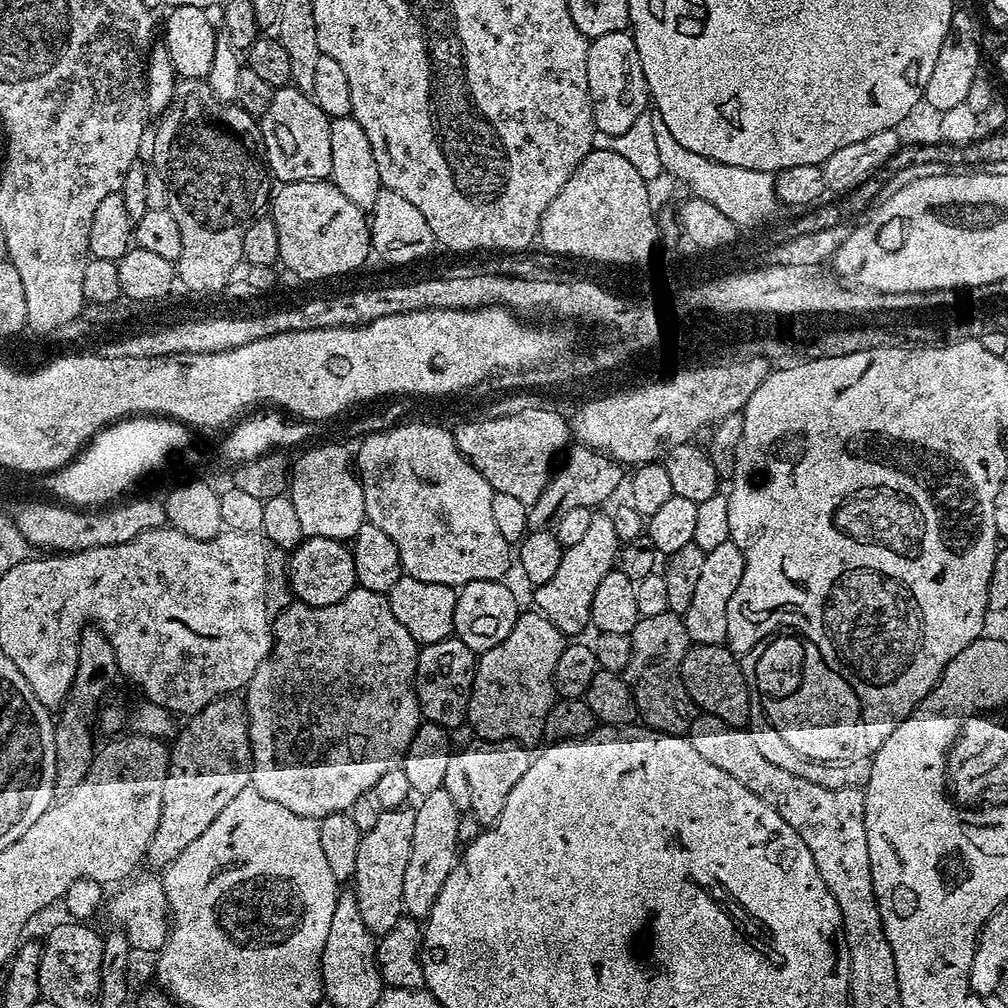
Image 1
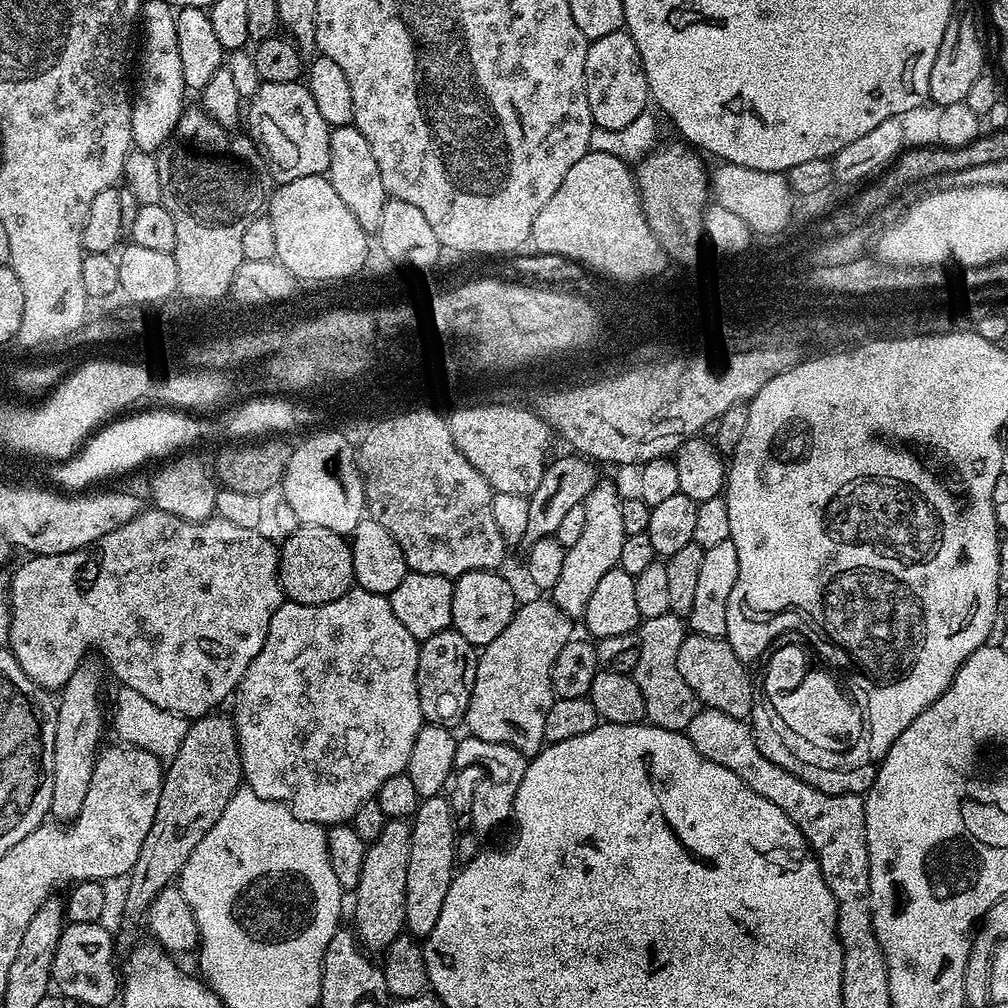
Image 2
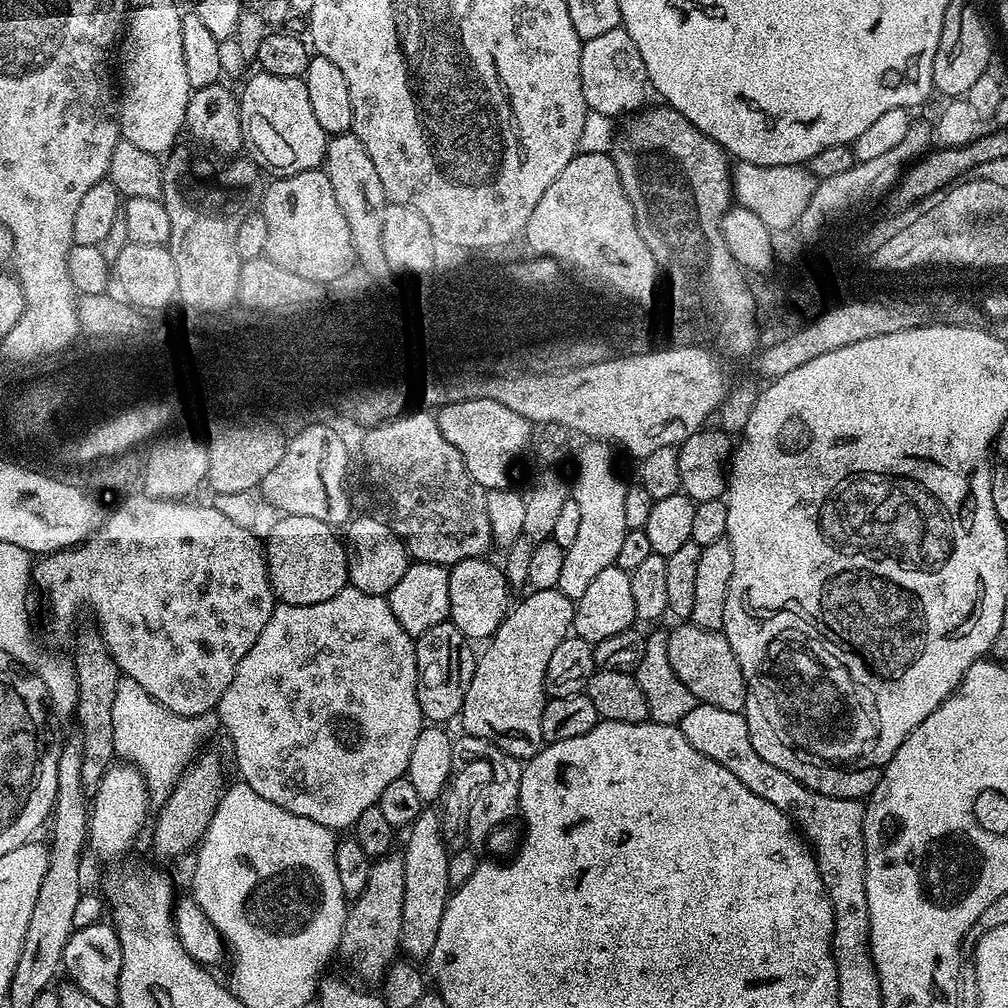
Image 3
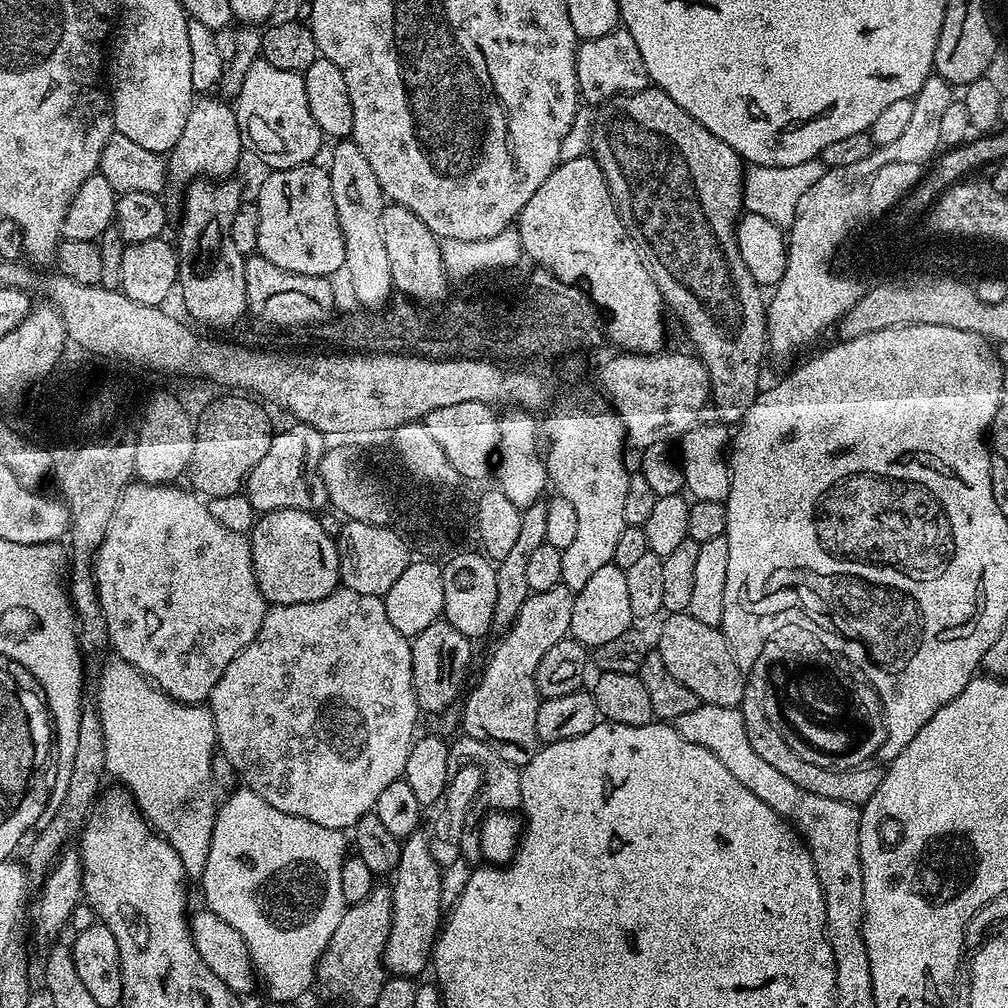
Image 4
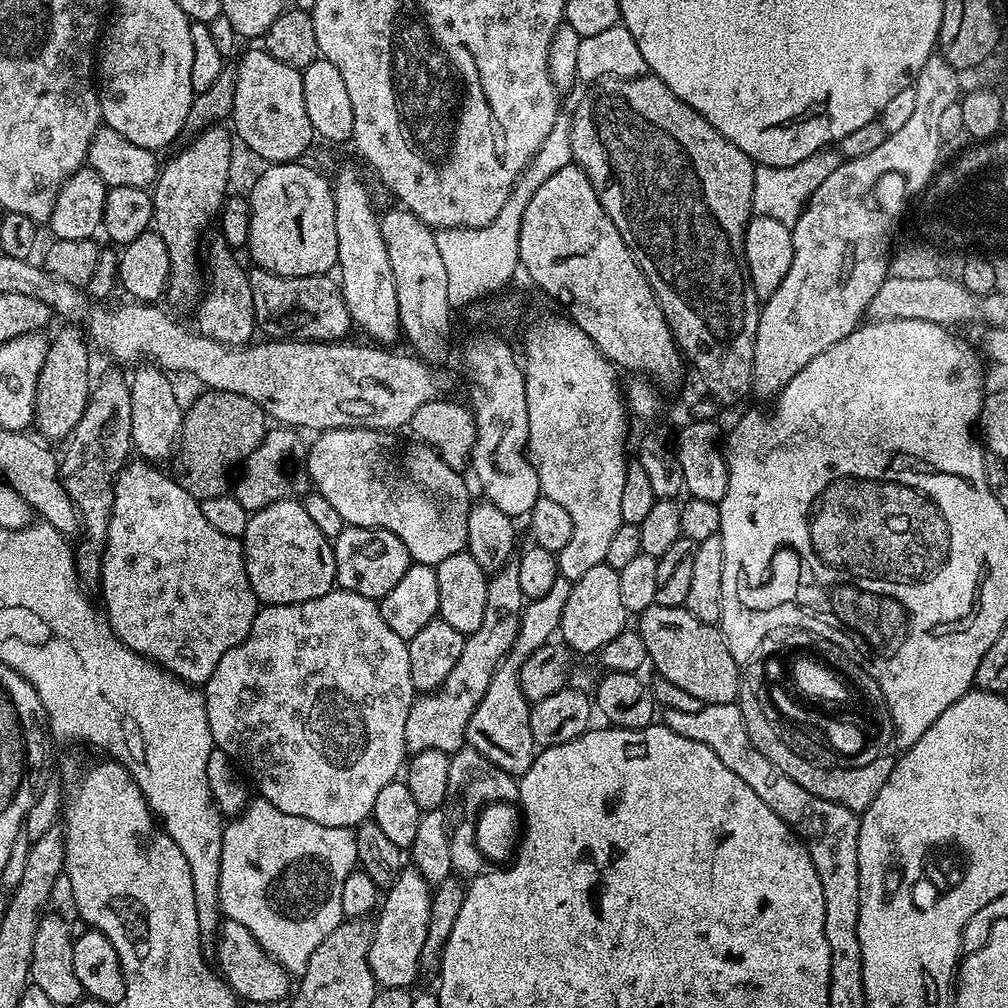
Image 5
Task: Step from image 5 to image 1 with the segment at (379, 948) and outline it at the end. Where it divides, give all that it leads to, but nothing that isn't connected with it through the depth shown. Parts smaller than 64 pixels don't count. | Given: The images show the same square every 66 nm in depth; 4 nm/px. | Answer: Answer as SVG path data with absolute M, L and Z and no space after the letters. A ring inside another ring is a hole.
M447 787L434 790L422 797L421 804L415 805L414 842L402 886L405 913L414 920L423 921L428 917L458 859L458 822L462 808L448 791Z

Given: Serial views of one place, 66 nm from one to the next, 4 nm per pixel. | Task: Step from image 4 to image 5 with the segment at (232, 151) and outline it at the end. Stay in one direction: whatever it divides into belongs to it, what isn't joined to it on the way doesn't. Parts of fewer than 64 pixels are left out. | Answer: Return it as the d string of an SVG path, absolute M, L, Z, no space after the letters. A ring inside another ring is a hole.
M213 126L211 128L205 128L203 132L195 133L191 137L192 140L188 145L185 146L184 149L181 150L180 153L177 154L176 157L173 158L169 164L165 163L163 167L160 169L159 176L156 177L156 182L154 187L151 189L152 194L152 223L154 225L154 231L159 234L162 238L162 242L166 242L166 250L170 250L170 262L172 263L172 274L168 278L168 288L170 292L173 292L176 296L192 296L195 297L197 295L196 287L201 287L202 284L202 264L196 261L196 251L200 248L200 232L204 232L208 228L208 223L215 221L217 217L219 217L220 210L224 206L224 201L226 197L229 195L230 189L228 189L228 179L232 176L232 140L234 144L234 136L231 131L227 127L224 126Z

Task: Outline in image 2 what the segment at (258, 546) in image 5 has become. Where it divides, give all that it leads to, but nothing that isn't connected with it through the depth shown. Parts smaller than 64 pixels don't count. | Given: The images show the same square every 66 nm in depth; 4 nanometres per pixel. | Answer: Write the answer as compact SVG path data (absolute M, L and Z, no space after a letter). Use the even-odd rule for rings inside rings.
M309 524L297 527L297 532L292 532L284 540L284 545L279 545L280 554L280 588L284 592L285 597L293 604L325 604L326 602L334 602L334 598L342 598L342 594L346 594L354 586L354 562L352 561L352 545L339 532L331 532L322 526L310 526Z

